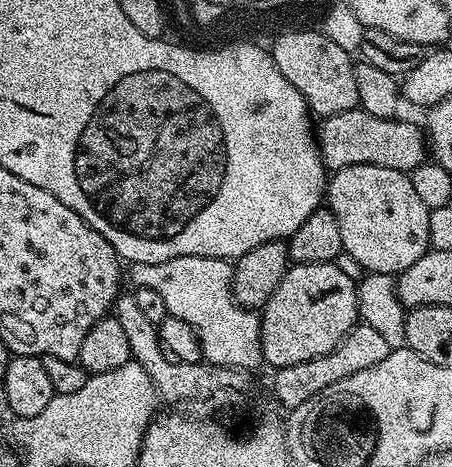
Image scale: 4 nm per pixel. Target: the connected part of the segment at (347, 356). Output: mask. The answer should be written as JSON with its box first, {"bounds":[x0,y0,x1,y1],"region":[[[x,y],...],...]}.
{"bounds":[272,323,389,411],"region":[[[358,323],[338,345],[327,351],[327,355],[319,355],[319,359],[307,359],[307,363],[291,363],[291,367],[276,370],[272,374],[273,397],[285,411],[292,411],[302,403],[307,403],[311,395],[319,395],[323,387],[331,387],[331,383],[339,383],[339,379],[347,379],[347,375],[356,375],[367,367],[375,367],[375,363],[387,359],[389,352],[389,344],[372,327]]]}

